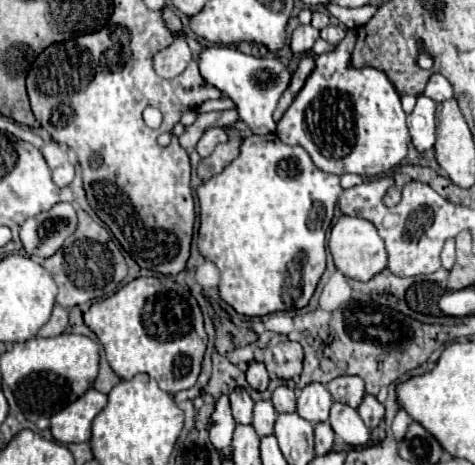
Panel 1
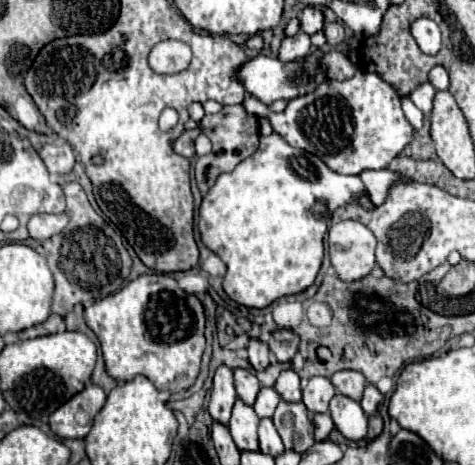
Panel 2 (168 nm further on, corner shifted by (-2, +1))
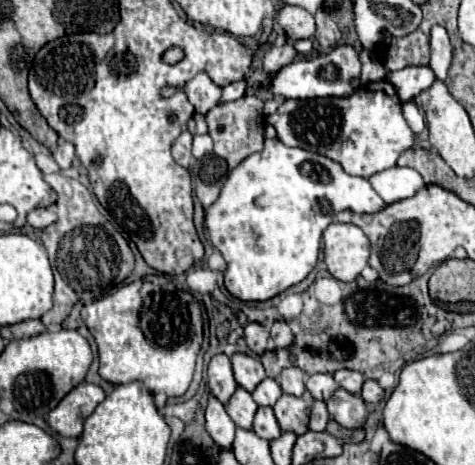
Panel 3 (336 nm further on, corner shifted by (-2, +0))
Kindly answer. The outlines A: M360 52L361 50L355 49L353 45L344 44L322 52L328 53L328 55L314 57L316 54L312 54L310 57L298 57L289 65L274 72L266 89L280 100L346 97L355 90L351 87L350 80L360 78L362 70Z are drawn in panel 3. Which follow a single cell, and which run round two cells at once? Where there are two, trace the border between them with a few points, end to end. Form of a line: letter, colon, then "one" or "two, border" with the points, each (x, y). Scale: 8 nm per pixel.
A: one

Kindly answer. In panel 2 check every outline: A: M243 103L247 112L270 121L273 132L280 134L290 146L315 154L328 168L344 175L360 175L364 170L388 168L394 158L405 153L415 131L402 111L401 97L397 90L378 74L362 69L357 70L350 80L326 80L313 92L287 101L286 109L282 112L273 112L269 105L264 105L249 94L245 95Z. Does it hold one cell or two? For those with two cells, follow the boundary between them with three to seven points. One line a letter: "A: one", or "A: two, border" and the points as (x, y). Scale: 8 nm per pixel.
A: one

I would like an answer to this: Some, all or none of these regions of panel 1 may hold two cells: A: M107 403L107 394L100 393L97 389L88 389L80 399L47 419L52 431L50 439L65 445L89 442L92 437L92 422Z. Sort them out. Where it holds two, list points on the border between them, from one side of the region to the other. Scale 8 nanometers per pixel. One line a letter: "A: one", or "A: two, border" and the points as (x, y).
A: one

